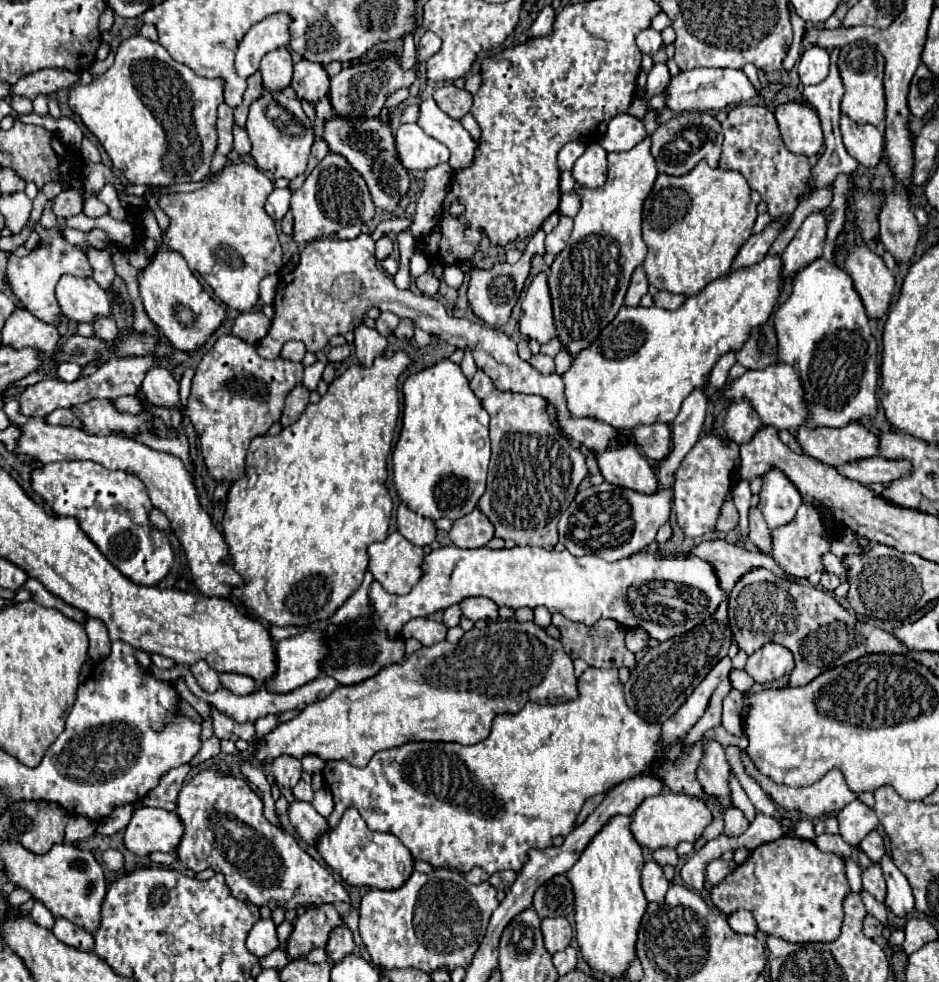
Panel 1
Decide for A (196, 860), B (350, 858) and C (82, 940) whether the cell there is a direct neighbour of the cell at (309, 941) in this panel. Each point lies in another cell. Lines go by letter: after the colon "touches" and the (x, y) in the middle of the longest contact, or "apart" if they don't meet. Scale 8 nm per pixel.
A: touches (317, 905)
B: apart
C: apart

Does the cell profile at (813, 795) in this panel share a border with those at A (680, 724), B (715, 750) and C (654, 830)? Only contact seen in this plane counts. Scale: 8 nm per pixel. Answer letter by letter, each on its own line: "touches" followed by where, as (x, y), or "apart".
A: touches (663, 739)
B: touches (698, 768)
C: touches (698, 799)

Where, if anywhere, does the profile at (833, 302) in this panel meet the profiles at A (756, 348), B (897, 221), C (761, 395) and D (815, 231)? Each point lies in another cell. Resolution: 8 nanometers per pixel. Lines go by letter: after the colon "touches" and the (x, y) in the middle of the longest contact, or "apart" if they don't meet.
A: touches (778, 344)
B: apart
C: touches (802, 385)
D: touches (807, 263)

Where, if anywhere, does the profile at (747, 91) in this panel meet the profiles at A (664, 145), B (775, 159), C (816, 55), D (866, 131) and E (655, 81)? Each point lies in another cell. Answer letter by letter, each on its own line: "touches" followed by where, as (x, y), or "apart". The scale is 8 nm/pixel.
A: touches (697, 111)
B: touches (736, 106)
C: apart
D: apart
E: touches (667, 83)

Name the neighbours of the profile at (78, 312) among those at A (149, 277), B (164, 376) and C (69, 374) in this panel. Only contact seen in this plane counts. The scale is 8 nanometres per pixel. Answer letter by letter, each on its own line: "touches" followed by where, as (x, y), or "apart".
A: apart
B: apart
C: apart

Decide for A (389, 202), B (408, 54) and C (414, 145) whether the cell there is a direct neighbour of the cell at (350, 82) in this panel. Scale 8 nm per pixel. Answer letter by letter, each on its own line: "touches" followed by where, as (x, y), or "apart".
A: touches (355, 119)
B: touches (400, 66)
C: apart

